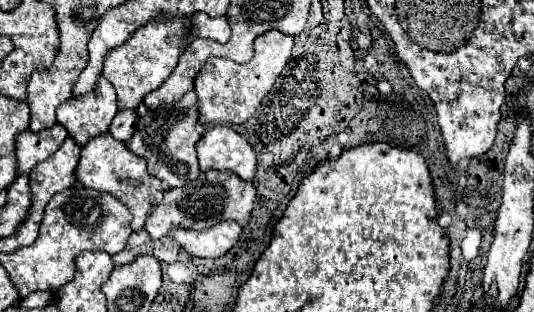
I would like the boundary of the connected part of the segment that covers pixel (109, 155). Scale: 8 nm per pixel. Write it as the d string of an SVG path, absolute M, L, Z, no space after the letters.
M104 132L96 138L92 138L84 148L82 148L82 158L78 166L78 182L84 184L86 188L94 190L104 190L114 194L122 204L126 204L134 216L132 228L144 228L144 222L148 214L160 204L164 192L170 188L166 182L158 180L156 176L148 174L146 170L146 160L132 154L124 142L118 142L110 136L110 132Z

